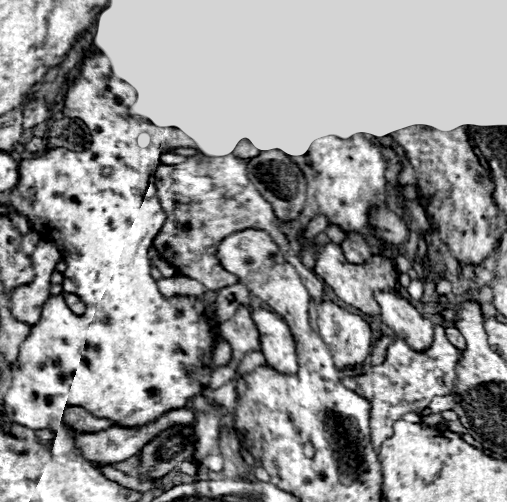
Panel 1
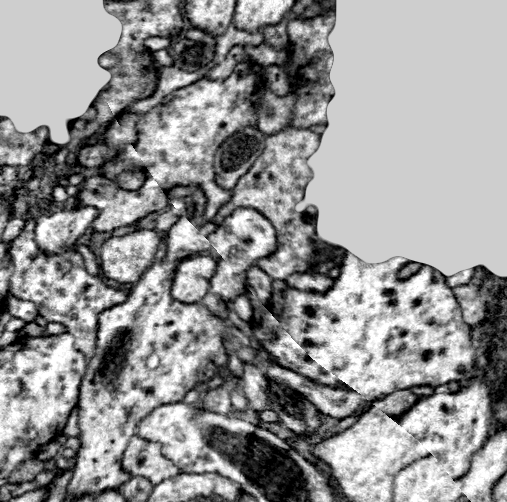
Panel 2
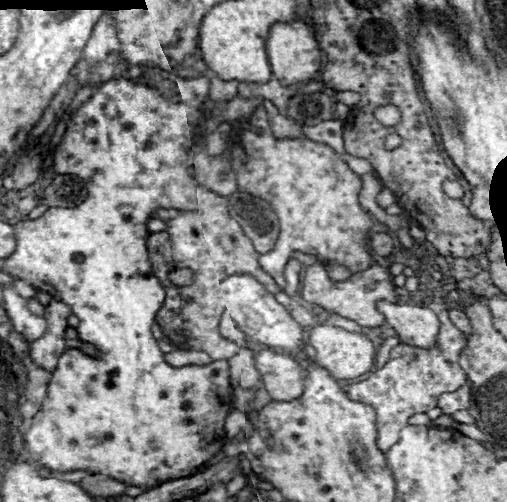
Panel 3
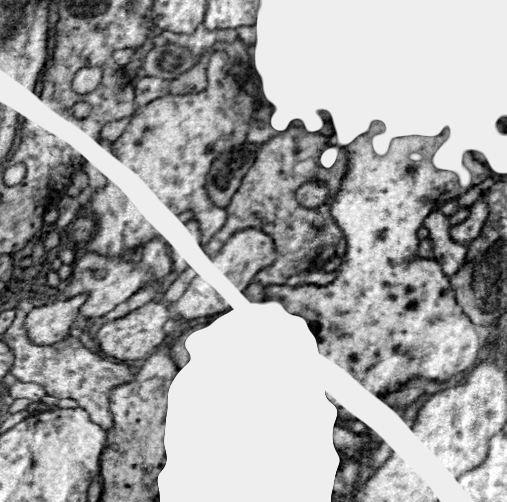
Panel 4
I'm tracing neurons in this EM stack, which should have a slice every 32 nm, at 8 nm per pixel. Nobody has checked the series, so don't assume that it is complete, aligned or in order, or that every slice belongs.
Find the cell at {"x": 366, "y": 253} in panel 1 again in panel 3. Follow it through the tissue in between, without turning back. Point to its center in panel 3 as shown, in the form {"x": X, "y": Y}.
{"x": 339, "y": 273}

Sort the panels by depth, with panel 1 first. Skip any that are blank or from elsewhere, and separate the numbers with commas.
1, 2, 3, 4

